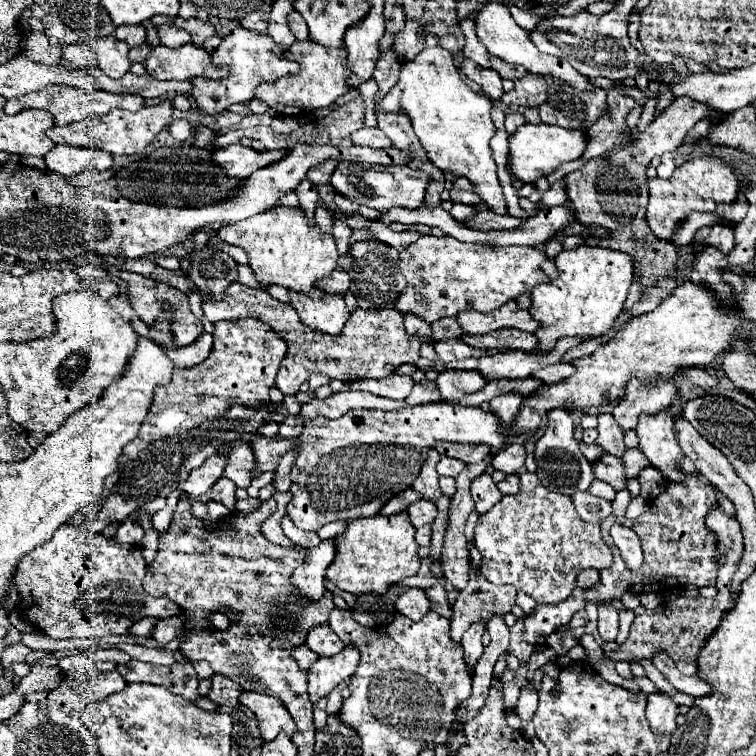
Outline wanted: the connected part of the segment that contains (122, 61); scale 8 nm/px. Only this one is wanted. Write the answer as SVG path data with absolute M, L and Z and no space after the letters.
M105 36L97 38L93 42L93 52L97 54L99 68L109 76L109 78L121 78L129 68L131 62L127 58L127 44L117 40L115 36Z

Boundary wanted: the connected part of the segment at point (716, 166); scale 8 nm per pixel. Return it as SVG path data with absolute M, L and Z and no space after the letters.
M697 156L675 168L673 176L663 180L659 176L647 180L649 186L649 206L647 206L647 222L657 238L671 240L673 228L693 210L713 212L719 202L733 202L739 192L739 178L735 170L715 156Z

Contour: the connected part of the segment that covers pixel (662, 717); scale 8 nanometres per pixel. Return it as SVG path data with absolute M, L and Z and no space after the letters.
M663 692L651 694L647 698L647 720L655 734L673 734L677 728L675 724L677 714L679 714L677 704Z

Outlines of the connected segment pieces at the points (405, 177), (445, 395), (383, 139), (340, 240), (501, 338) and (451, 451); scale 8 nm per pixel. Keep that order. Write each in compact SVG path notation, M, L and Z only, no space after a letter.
M339 164L331 176L331 186L337 192L347 196L355 204L365 204L379 212L385 212L393 206L403 206L403 208L423 206L423 198L425 198L427 186L431 182L433 182L433 178L427 172L411 170L407 166L369 166L367 170L363 170L361 166Z
M443 370L437 378L441 400L463 398L467 394L483 390L485 384L485 376L481 376L477 370Z
M361 128L361 130L353 132L351 140L353 140L353 144L371 146L371 148L389 148L391 146L391 140L383 134L381 128Z
M333 220L333 238L337 240L337 250L339 254L347 254L349 252L349 238L351 238L351 228L347 228L347 224L343 224L343 220Z
M501 328L487 336L467 336L461 334L469 346L485 348L485 350L523 350L533 352L537 348L537 336L529 332L519 332L515 328Z
M443 442L443 444L437 444L435 450L443 456L451 456L451 458L457 458L457 460L463 460L467 464L473 464L473 462L481 462L489 452L491 448L487 448L485 444L451 444L451 442Z

